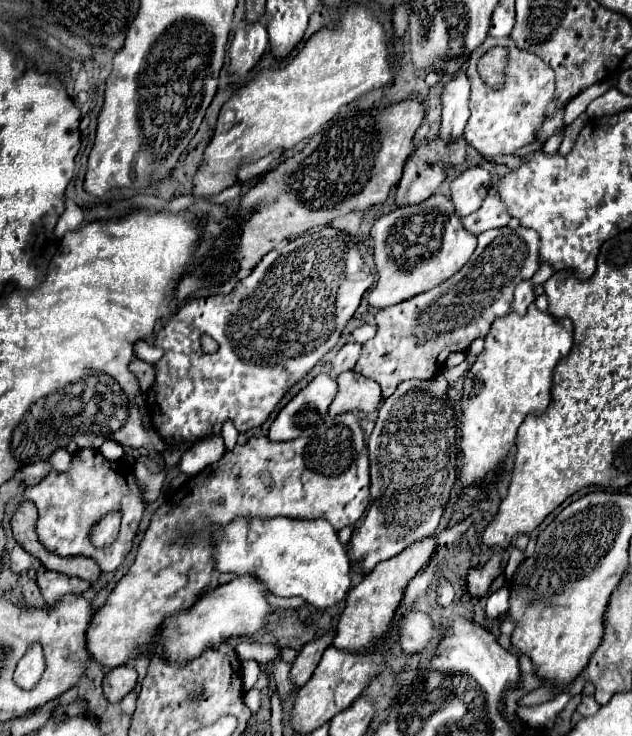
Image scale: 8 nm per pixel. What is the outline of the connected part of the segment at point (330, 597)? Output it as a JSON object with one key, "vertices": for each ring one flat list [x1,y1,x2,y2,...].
{"vertices":[[274,517,274,519,236,519,226,529,214,531,216,547,214,559,216,569,220,573,234,573,234,575,250,575,256,573,268,589,278,597,302,597,306,603,328,609,340,603,348,589,350,589,350,557,346,545,340,543,338,533,326,519,290,519,290,517]]}

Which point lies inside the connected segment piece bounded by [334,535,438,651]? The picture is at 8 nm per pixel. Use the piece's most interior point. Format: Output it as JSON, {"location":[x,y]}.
{"location":[371,604]}

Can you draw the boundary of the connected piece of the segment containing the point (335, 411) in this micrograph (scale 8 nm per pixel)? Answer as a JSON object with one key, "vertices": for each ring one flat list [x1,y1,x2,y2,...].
{"vertices":[[340,373,338,375,338,395,330,405,330,415,340,415,342,411,374,411,382,401,382,393,376,381,360,373]]}

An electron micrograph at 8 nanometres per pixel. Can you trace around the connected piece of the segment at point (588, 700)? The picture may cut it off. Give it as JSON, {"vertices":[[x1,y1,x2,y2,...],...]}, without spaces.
{"vertices":[[584,697,576,711,578,711,582,717,590,717,590,715,594,715,598,709,600,709,600,705,598,705,592,697]]}

